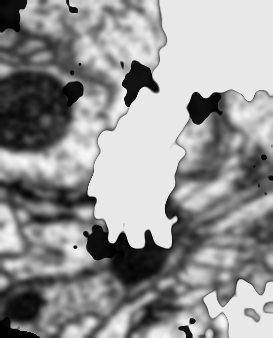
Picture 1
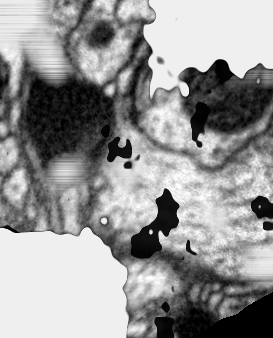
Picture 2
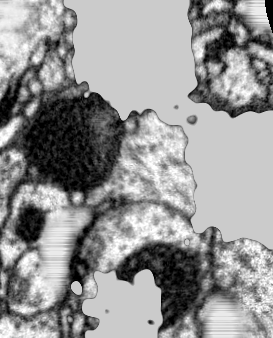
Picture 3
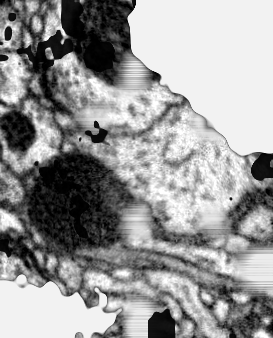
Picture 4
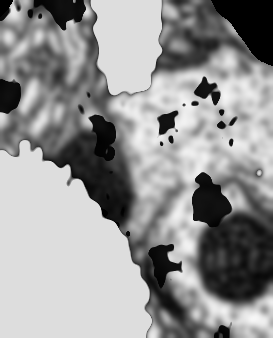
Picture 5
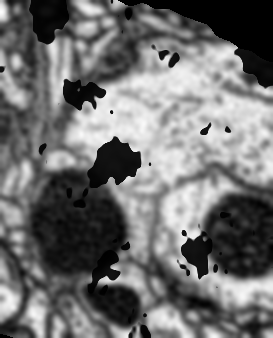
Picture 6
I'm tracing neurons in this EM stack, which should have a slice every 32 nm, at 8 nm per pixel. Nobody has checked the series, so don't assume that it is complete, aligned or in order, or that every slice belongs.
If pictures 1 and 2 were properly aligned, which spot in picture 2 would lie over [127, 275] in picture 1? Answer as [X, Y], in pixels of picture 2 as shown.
[44, 85]

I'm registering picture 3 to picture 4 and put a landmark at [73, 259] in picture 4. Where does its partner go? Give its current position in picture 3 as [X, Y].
[58, 86]

